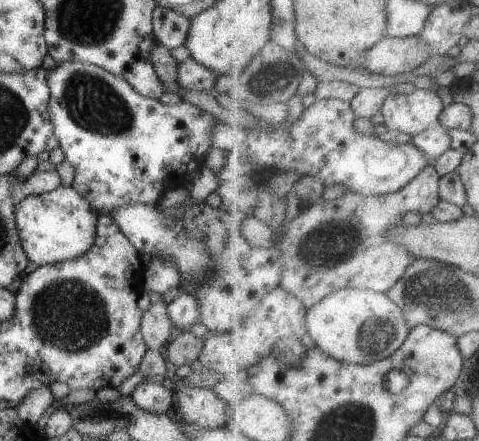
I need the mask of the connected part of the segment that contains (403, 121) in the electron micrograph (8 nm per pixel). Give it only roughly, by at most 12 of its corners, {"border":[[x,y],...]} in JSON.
{"border":[[433,89],[390,95],[386,128],[413,138],[438,125],[444,100]]}

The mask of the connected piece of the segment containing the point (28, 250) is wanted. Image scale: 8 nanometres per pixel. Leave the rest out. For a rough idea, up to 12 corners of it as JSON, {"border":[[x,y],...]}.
{"border":[[72,185],[22,199],[15,221],[36,266],[86,254],[99,215]]}

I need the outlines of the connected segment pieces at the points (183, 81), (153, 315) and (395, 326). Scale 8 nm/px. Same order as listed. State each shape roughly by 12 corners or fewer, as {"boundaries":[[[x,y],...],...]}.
{"boundaries":[[[189,58],[177,64],[177,83],[213,94],[217,76]],[[160,294],[141,318],[147,350],[164,350],[173,322]],[[346,287],[309,310],[326,354],[391,357],[412,332],[389,293]]]}

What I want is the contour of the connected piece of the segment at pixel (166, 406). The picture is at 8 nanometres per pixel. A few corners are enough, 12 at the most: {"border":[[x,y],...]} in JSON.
{"border":[[145,379],[130,394],[150,413],[172,413],[175,397],[166,384]]}

